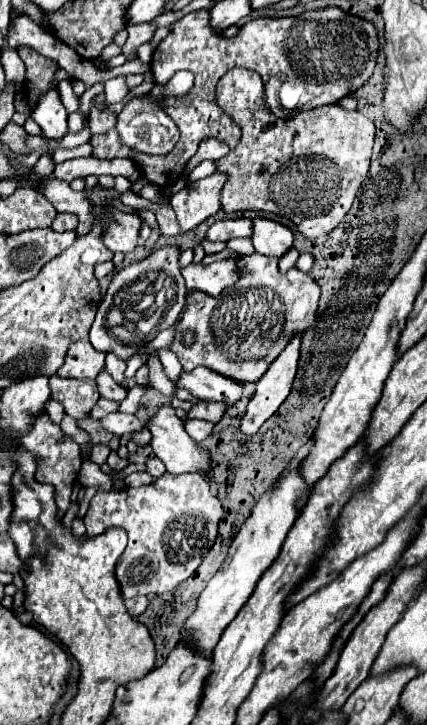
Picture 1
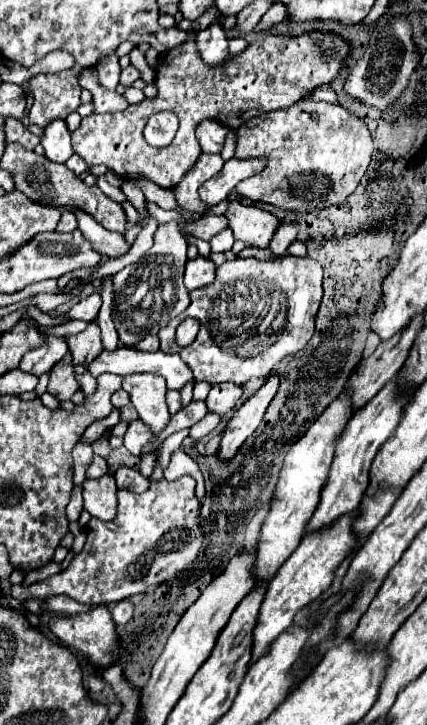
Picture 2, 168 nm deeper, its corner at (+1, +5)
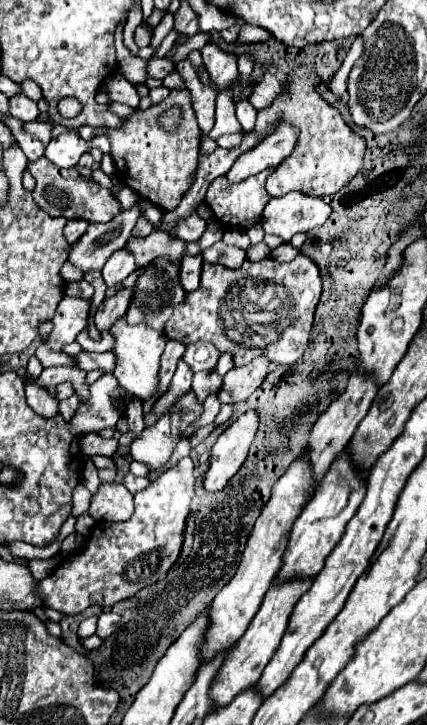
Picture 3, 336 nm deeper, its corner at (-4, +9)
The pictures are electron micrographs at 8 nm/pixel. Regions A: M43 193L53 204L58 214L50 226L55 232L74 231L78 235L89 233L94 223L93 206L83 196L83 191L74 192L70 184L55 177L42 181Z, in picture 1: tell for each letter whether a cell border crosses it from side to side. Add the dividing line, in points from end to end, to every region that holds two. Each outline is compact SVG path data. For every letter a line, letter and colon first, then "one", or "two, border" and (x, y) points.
A: two, border (58, 213), (70, 212), (76, 217), (77, 224), (73, 230)

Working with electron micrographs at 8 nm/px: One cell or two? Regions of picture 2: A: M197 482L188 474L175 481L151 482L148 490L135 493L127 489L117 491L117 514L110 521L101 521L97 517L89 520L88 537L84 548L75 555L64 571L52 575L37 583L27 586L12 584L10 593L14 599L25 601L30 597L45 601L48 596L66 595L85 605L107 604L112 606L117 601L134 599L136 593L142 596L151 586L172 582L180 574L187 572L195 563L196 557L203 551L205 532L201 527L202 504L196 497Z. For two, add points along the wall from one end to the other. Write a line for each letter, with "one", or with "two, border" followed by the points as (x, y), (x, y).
A: one

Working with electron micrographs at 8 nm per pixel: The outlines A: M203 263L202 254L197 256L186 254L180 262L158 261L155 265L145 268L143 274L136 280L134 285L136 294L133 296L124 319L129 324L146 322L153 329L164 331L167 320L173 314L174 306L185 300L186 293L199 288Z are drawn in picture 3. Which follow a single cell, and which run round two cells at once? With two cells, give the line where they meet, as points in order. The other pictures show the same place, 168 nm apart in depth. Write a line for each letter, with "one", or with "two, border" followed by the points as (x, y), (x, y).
A: two, border (180, 262), (178, 280), (180, 286), (186, 292)

